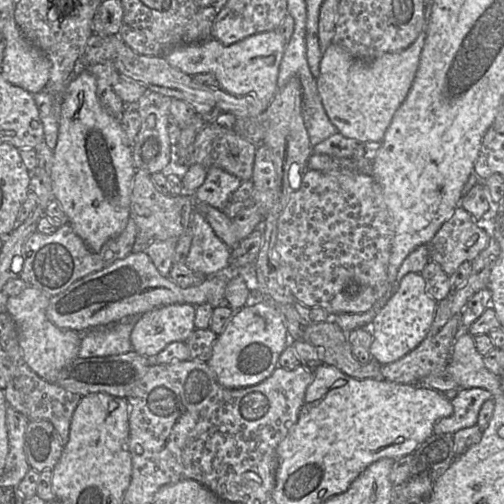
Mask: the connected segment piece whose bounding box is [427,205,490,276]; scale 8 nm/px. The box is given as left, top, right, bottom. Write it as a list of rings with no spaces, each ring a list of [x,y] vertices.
[[[459,205],[453,216],[441,226],[427,244],[430,260],[437,262],[445,273],[451,276],[463,262],[472,262],[486,248],[489,238],[487,230],[480,227],[472,215]]]

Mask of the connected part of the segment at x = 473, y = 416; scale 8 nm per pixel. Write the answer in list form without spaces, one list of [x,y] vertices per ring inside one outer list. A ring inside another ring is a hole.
[[[482,387],[458,389],[449,396],[453,405],[453,413],[448,417],[440,418],[434,424],[434,433],[454,434],[460,429],[477,424],[478,414],[483,403],[492,398],[491,392]]]

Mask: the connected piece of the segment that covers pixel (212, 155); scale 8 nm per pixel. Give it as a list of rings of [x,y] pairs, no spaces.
[[[207,122],[197,135],[188,163],[201,164],[206,168],[219,167],[238,177],[241,181],[251,180],[257,144],[240,135],[233,128]]]

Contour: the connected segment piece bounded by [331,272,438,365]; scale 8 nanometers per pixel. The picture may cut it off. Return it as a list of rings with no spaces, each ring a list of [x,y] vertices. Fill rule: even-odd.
[[[410,272],[403,277],[396,291],[394,284],[391,284],[388,279],[388,291],[370,310],[363,313],[333,315],[331,319],[345,332],[350,332],[358,328],[370,328],[372,333],[372,343],[370,346],[372,359],[376,360],[381,365],[386,365],[406,355],[425,339],[434,321],[437,303],[438,302],[428,294],[426,281],[421,273]]]

